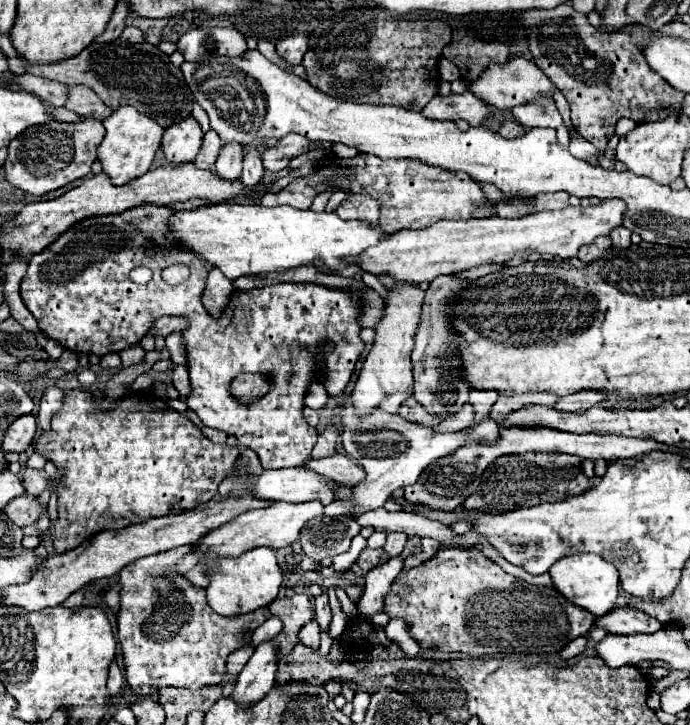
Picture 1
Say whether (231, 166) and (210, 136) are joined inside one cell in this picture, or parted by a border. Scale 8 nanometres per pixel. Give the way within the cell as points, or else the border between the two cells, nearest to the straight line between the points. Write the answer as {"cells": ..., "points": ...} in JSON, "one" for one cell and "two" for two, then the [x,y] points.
{"cells":"two","points":[[214,170],[215,161],[217,160],[219,151],[221,150],[221,147],[224,145],[224,142]]}

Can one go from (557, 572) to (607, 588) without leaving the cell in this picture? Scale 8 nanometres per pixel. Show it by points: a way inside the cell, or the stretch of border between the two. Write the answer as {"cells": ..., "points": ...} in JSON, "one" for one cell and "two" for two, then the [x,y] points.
{"cells":"one","points":[[581,586]]}

